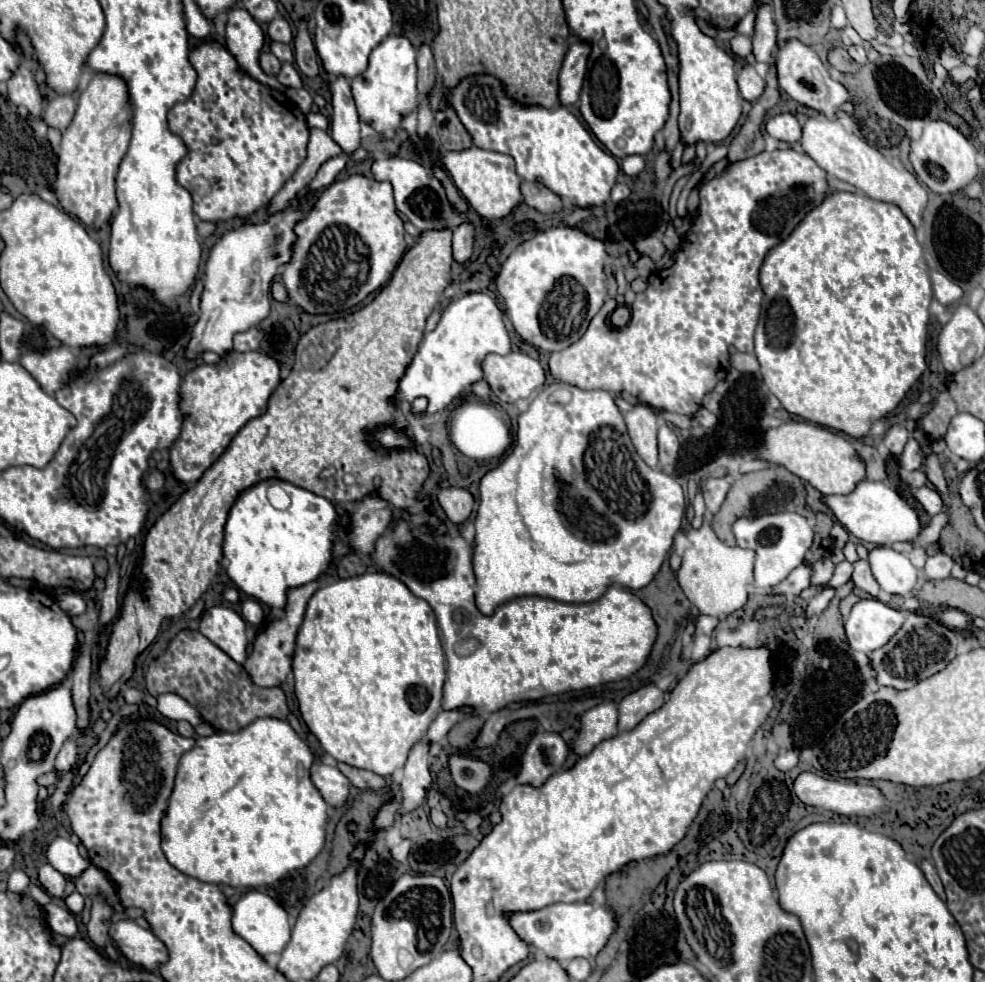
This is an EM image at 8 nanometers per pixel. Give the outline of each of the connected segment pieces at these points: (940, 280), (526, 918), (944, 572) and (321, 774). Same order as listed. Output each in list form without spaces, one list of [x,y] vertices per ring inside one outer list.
[[[937,271],[931,273],[931,283],[933,283],[933,293],[935,293],[937,301],[943,305],[953,305],[963,297],[961,287],[957,287],[949,277],[945,277]]]
[[[589,901],[579,903],[553,903],[539,911],[523,911],[523,913],[505,913],[513,931],[531,947],[543,951],[547,957],[557,959],[559,963],[567,963],[575,957],[583,957],[593,961],[595,955],[605,947],[611,933],[617,929],[617,923],[601,905],[593,905]]]
[[[937,553],[933,557],[927,557],[927,563],[923,567],[927,577],[937,577],[937,579],[945,579],[949,577],[949,571],[953,567],[953,559],[945,553]]]
[[[319,757],[315,759],[315,763],[311,767],[311,781],[319,789],[319,793],[327,805],[339,807],[347,801],[349,785],[351,785],[349,779],[345,779],[345,775],[341,775],[341,771],[337,771],[337,767],[325,765]]]

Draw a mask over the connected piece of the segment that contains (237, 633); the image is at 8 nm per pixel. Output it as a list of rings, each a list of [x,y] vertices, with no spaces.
[[[209,607],[201,615],[199,631],[221,647],[237,663],[245,663],[247,657],[247,635],[245,619],[229,607]]]

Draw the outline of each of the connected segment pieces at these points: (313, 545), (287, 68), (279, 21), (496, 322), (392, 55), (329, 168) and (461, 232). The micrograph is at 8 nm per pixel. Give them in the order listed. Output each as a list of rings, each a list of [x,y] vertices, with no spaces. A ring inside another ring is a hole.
[[[273,479],[273,483],[281,485],[289,493],[291,507],[277,511],[267,501],[267,481],[259,481],[241,491],[229,509],[225,523],[223,559],[227,565],[227,575],[243,593],[273,609],[281,609],[285,605],[285,591],[289,587],[301,587],[329,569],[333,561],[331,547],[333,539],[337,537],[337,513],[321,495],[281,479]]]
[[[283,63],[277,79],[279,79],[285,87],[295,87],[295,89],[301,87],[301,77],[299,77],[297,69],[295,69],[291,63]]]
[[[277,17],[269,23],[267,27],[267,35],[273,39],[273,41],[281,41],[281,43],[291,43],[293,35],[291,35],[291,27],[289,23],[283,19],[283,17]]]
[[[481,291],[467,293],[445,307],[435,331],[425,333],[417,349],[417,355],[413,357],[411,365],[407,367],[399,383],[395,401],[411,403],[415,397],[427,397],[429,399],[427,413],[433,415],[445,409],[455,397],[469,391],[469,387],[475,381],[483,379],[481,359],[487,353],[507,355],[509,351],[511,351],[509,331],[503,321],[503,311],[495,303],[495,299]]]
[[[389,35],[387,41],[373,49],[367,71],[351,81],[351,93],[355,99],[359,119],[371,129],[375,129],[379,135],[383,135],[385,131],[397,131],[403,119],[417,109],[415,57],[417,51],[409,39],[405,39],[403,35]]]
[[[337,155],[337,157],[327,159],[327,161],[319,167],[315,179],[311,181],[311,185],[309,185],[307,189],[319,191],[319,189],[323,189],[323,187],[329,187],[329,185],[335,181],[335,175],[337,175],[343,167],[345,167],[345,157],[343,157],[343,155]]]
[[[461,223],[453,229],[453,259],[457,263],[467,263],[473,255],[473,223]]]

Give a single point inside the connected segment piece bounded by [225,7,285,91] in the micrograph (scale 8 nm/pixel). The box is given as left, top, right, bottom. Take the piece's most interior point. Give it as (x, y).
(243, 36)

